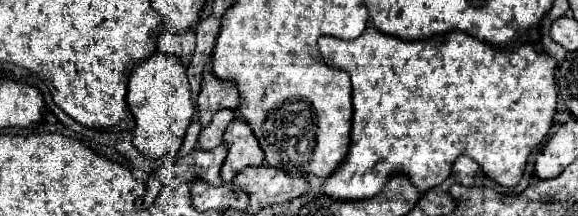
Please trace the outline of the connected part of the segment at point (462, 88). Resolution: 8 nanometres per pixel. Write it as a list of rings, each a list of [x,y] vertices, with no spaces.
[[[366,28],[362,36],[348,42],[322,36],[318,50],[328,66],[342,68],[352,78],[354,118],[348,156],[322,184],[322,194],[332,200],[374,198],[394,172],[408,176],[418,192],[426,192],[446,180],[454,160],[462,154],[470,156],[496,184],[514,188],[524,174],[530,152],[546,138],[556,114],[556,60],[550,54],[538,54],[530,44],[522,44],[510,52],[486,46],[486,42],[460,30],[404,42],[376,28]]]

